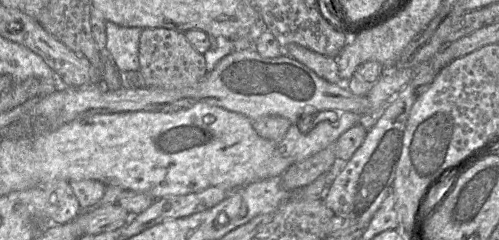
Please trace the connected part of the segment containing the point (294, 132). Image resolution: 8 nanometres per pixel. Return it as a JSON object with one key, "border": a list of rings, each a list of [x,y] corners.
{"border":[[[331,111],[335,111],[336,120],[322,121],[308,133],[301,132],[297,122],[291,124],[284,138],[277,144],[280,155],[292,158],[293,163],[302,161],[336,142],[347,129],[357,125],[362,116],[348,111]]]}

